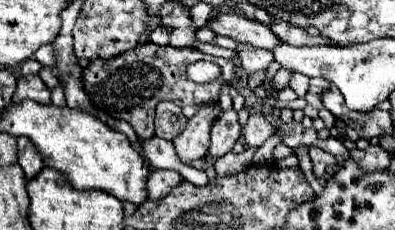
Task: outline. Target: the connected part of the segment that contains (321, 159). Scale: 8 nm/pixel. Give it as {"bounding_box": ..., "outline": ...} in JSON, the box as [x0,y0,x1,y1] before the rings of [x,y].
{"bounding_box":[310,146,338,180],"outline":[[[316,146],[310,148],[310,160],[314,164],[314,174],[318,178],[322,178],[322,180],[326,180],[328,168],[336,168],[338,166],[338,162],[336,162],[336,158],[332,154],[328,154],[328,152],[324,152],[322,148],[316,148]]]}

